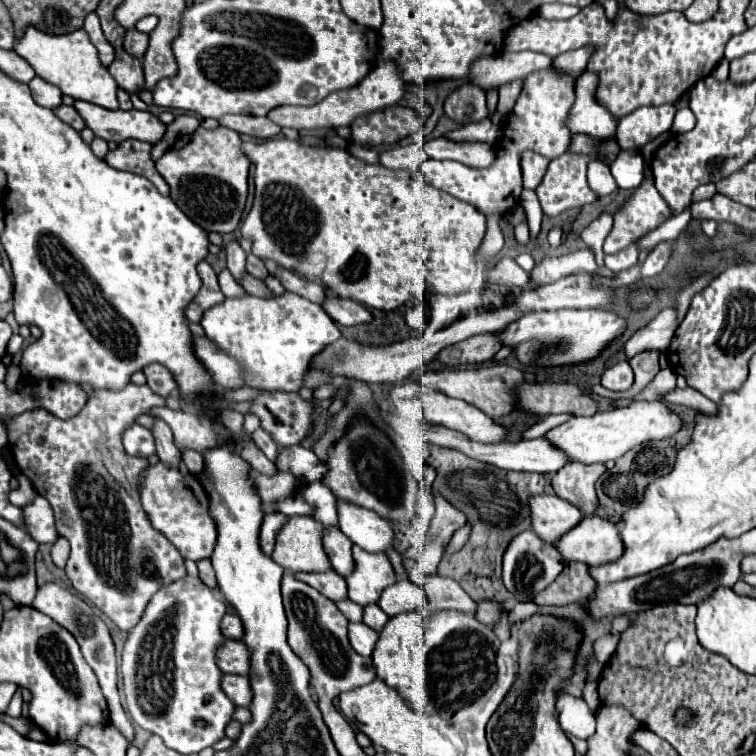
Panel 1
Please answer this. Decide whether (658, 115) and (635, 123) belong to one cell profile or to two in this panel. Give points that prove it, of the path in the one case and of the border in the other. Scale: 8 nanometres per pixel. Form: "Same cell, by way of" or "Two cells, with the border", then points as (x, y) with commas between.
Same cell, by way of (648, 122)

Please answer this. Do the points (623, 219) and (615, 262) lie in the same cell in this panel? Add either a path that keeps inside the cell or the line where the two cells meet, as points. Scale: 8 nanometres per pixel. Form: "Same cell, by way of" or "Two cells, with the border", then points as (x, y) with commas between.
Two cells, with the border (605, 255), (617, 254), (618, 252), (620, 252), (620, 250), (626, 249), (626, 246), (629, 246), (633, 241), (637, 241)

